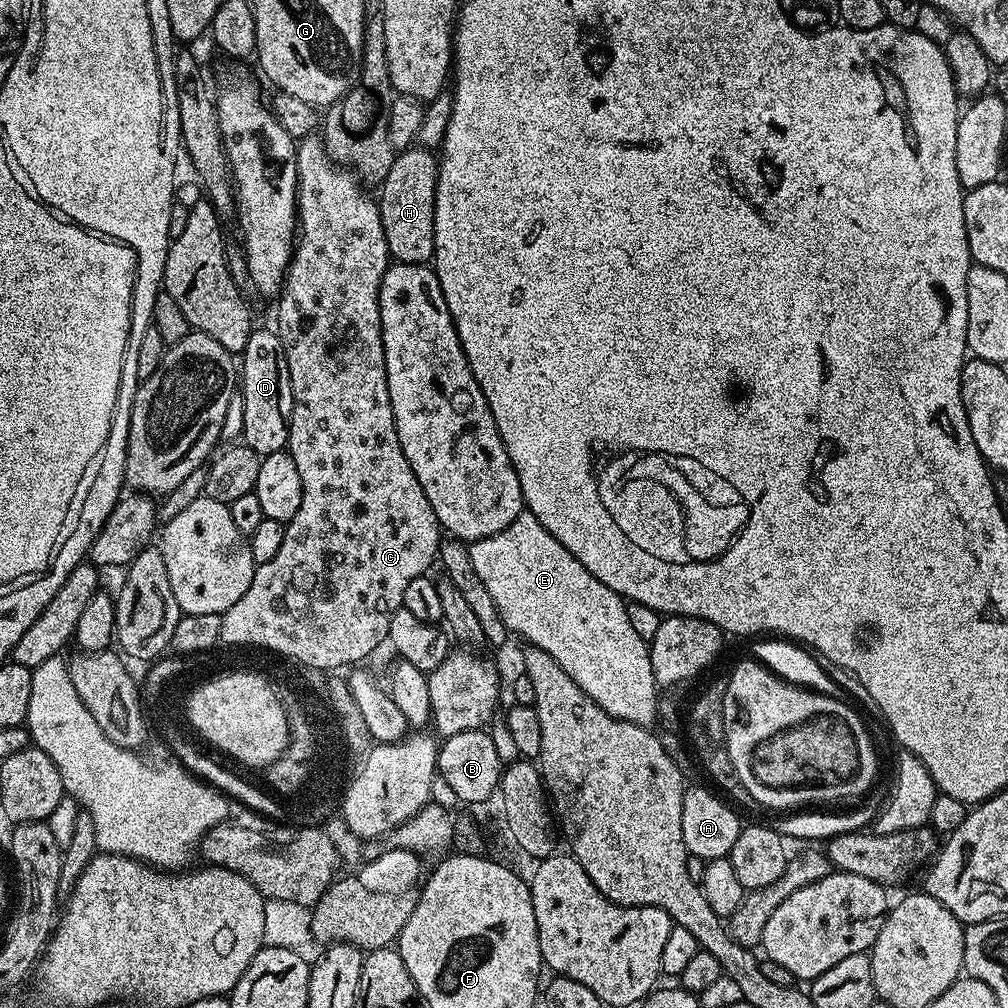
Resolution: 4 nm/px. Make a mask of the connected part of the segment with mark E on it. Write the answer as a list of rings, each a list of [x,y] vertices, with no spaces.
[[[527,510],[520,512],[506,530],[498,530],[490,538],[474,540],[468,544],[470,562],[474,562],[474,571],[478,578],[490,590],[490,598],[494,598],[494,606],[498,606],[498,614],[504,619],[509,633],[528,640],[529,645],[546,650],[582,690],[606,714],[615,720],[625,720],[631,724],[652,726],[657,723],[658,685],[654,678],[654,670],[648,653],[649,641],[638,638],[638,633],[630,626],[628,604],[610,586],[602,586],[538,518]]]

